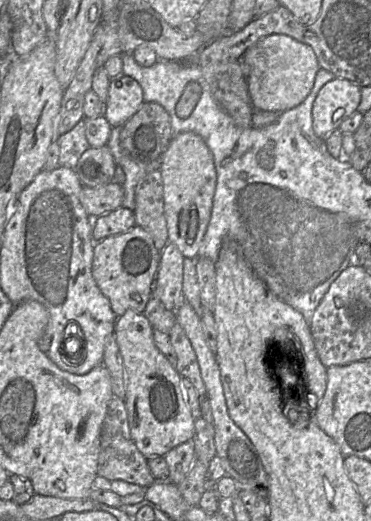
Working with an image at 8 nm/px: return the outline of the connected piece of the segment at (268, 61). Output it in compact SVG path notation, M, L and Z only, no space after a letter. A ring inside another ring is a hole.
M284 34L258 40L241 57L251 104L255 110L284 112L299 105L310 93L320 68L313 49Z

